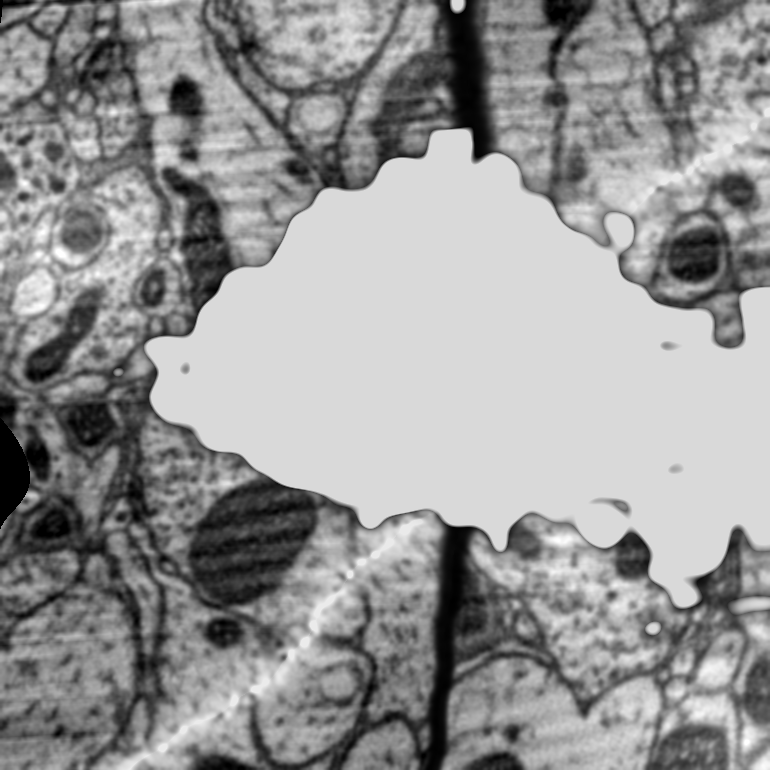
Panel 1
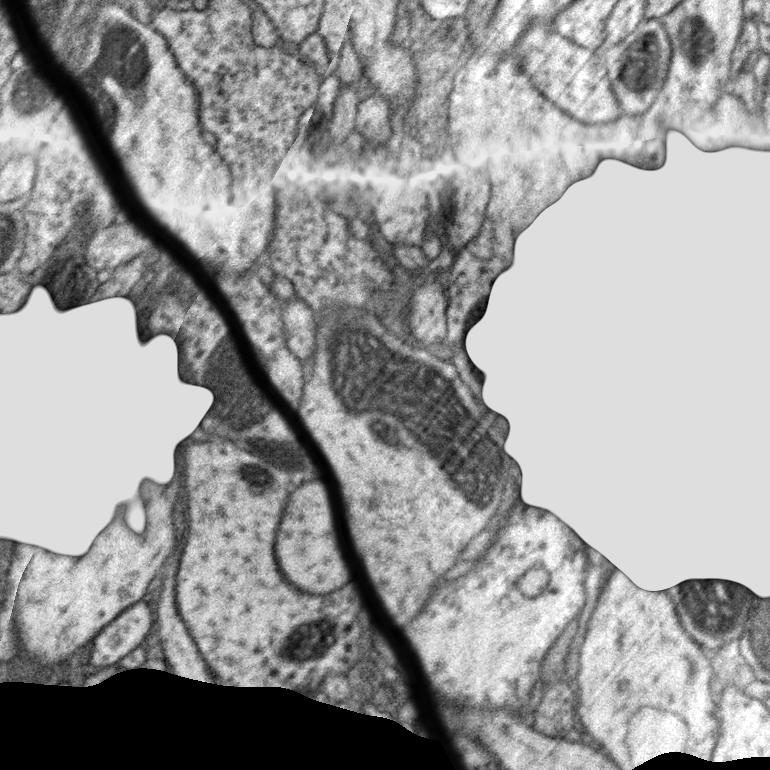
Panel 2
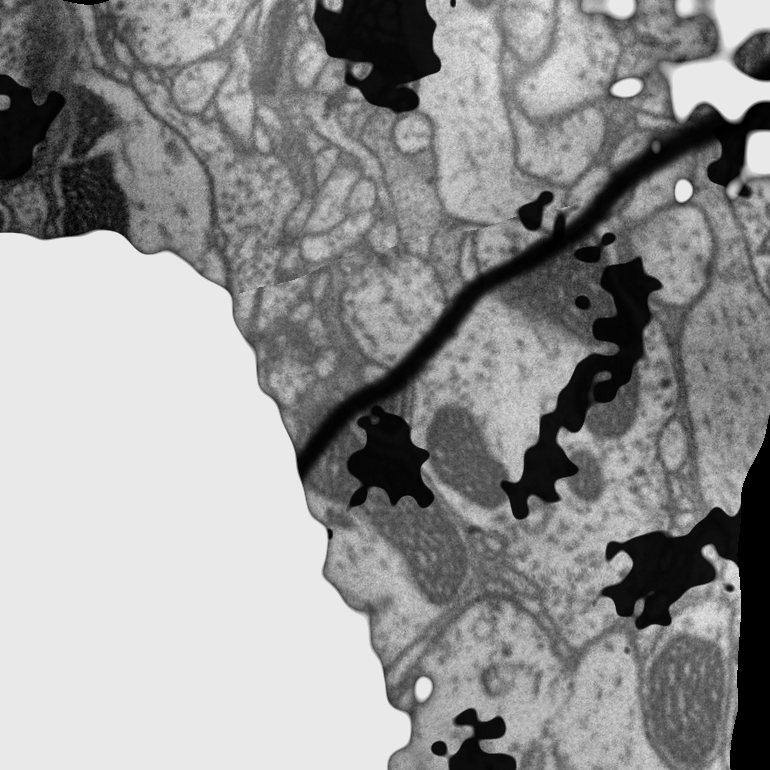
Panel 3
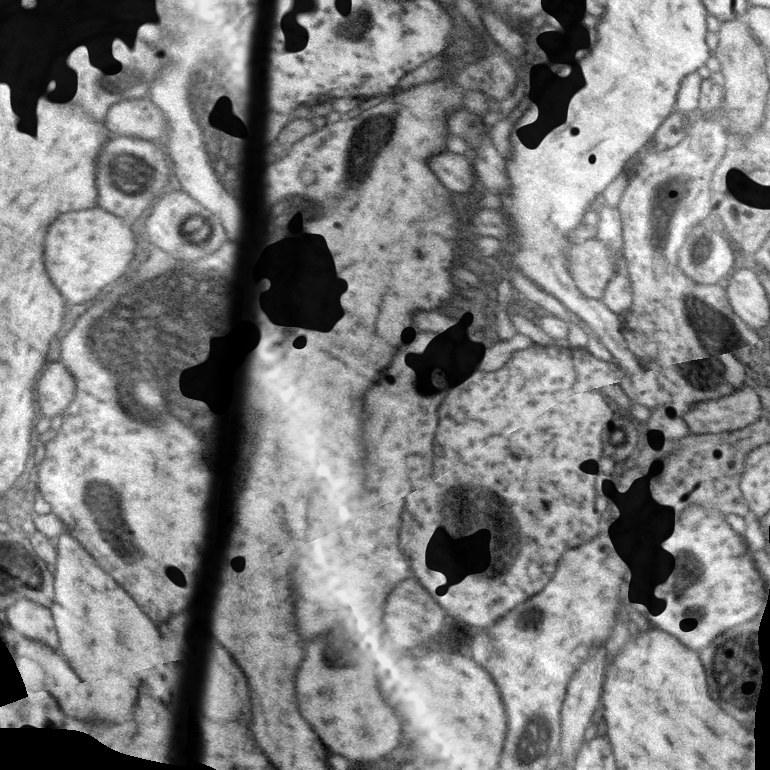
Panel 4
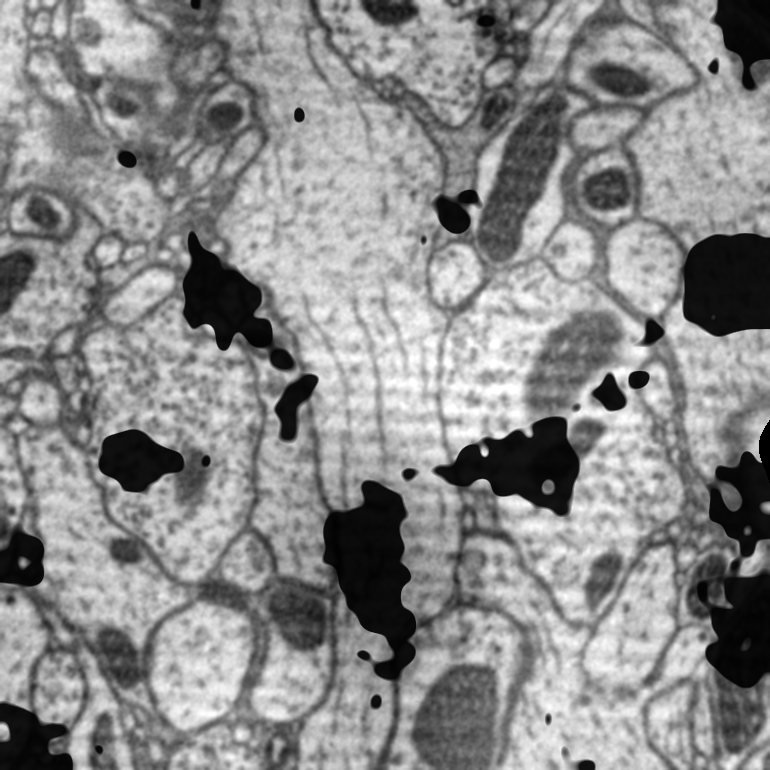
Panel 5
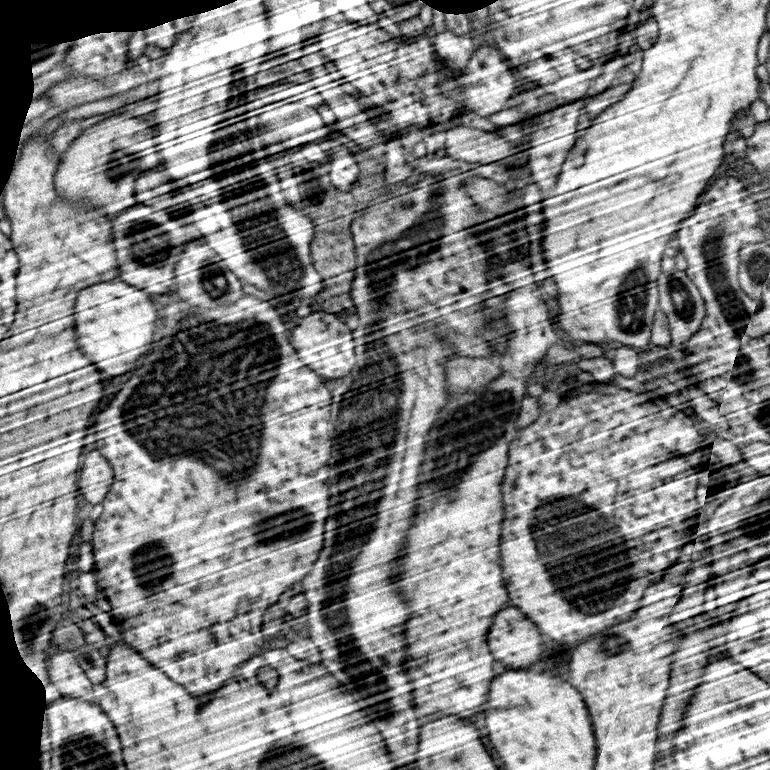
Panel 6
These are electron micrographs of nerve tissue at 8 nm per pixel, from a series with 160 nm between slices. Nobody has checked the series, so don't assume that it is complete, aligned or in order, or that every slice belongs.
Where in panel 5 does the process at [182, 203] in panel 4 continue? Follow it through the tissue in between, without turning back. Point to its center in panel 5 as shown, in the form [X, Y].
[570, 252]

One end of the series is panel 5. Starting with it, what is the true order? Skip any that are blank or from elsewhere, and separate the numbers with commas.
5, 4, 6, 1, 3, 2

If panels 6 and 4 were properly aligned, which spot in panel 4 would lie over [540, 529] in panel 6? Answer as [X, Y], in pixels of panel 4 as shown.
[430, 502]

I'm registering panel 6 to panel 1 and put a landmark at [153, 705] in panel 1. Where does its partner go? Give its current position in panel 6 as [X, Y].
[643, 755]

